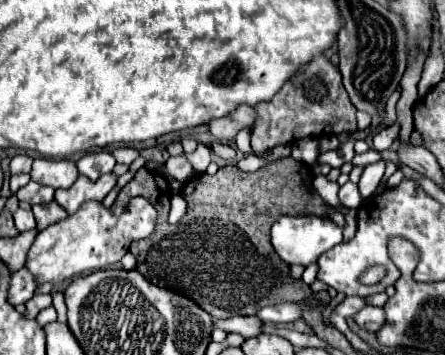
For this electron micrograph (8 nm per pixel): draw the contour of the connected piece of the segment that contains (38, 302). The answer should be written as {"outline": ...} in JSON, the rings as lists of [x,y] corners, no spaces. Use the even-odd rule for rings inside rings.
{"outline":[[[34,295],[28,303],[26,303],[26,313],[24,317],[26,319],[34,319],[44,307],[50,307],[52,305],[52,295]]]}

